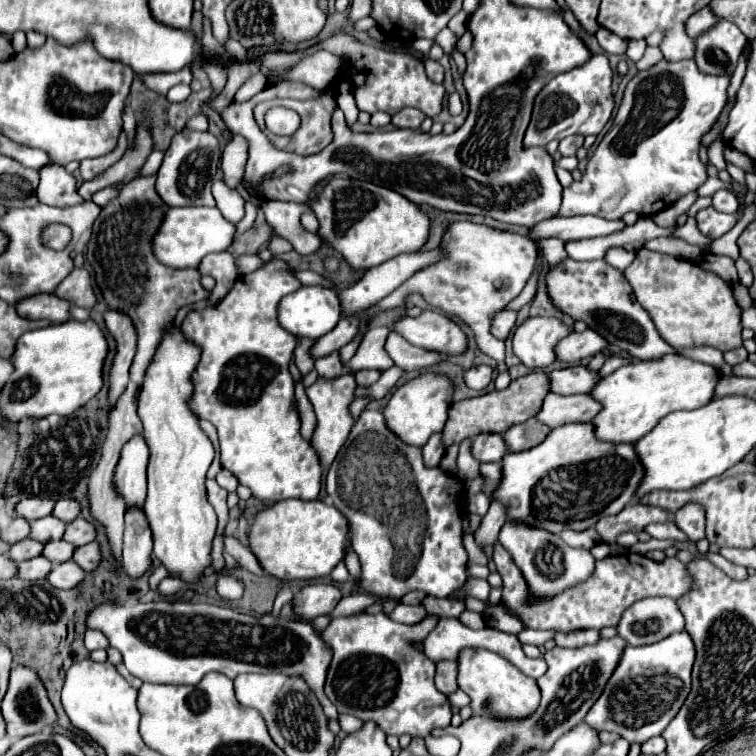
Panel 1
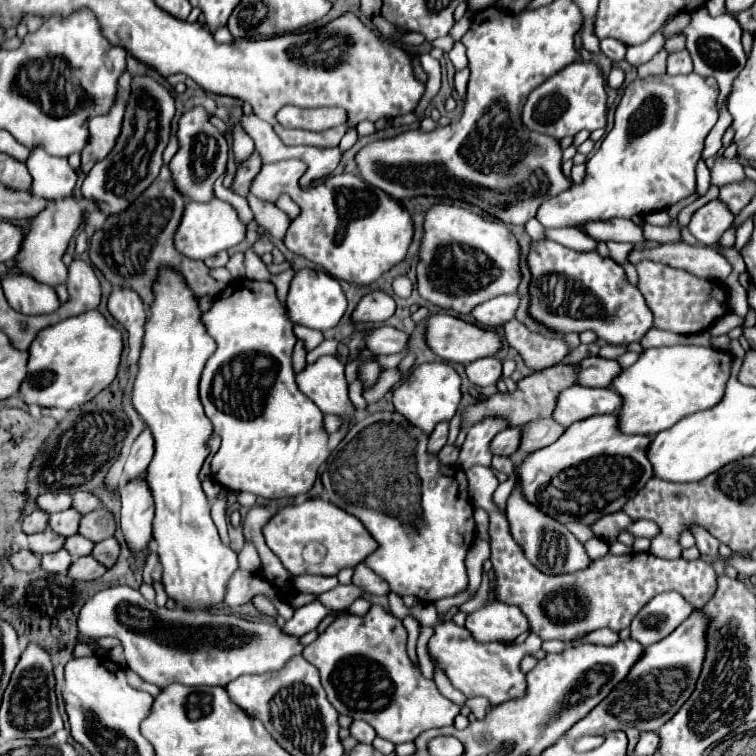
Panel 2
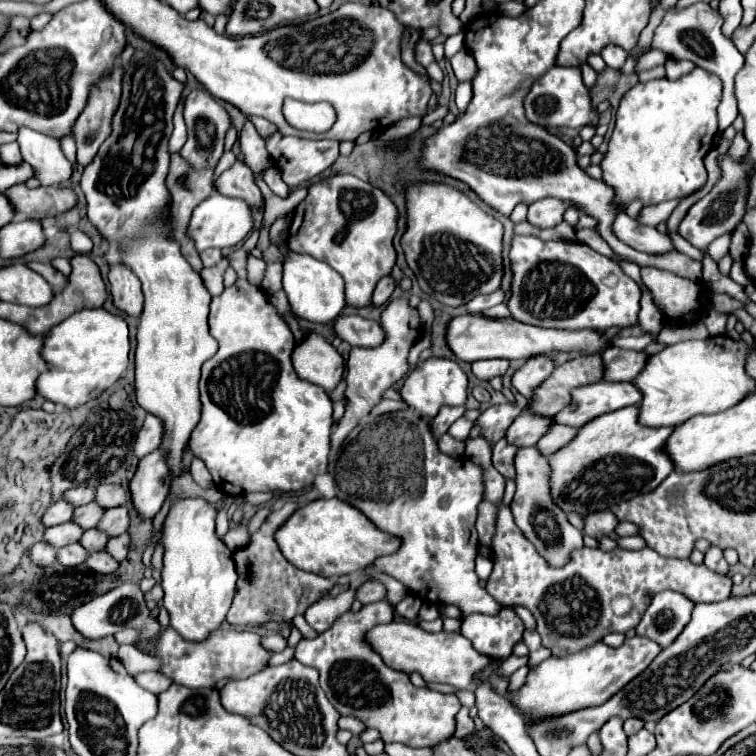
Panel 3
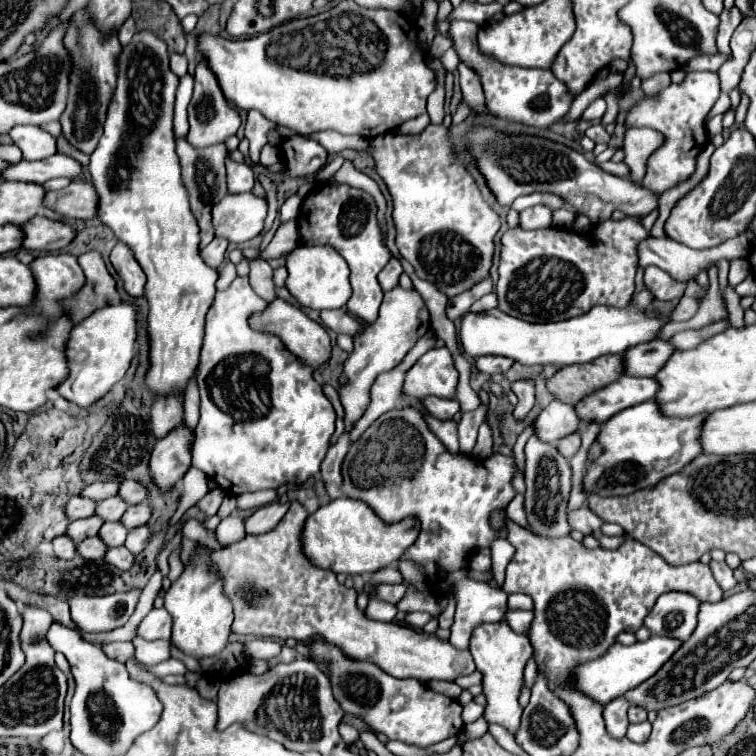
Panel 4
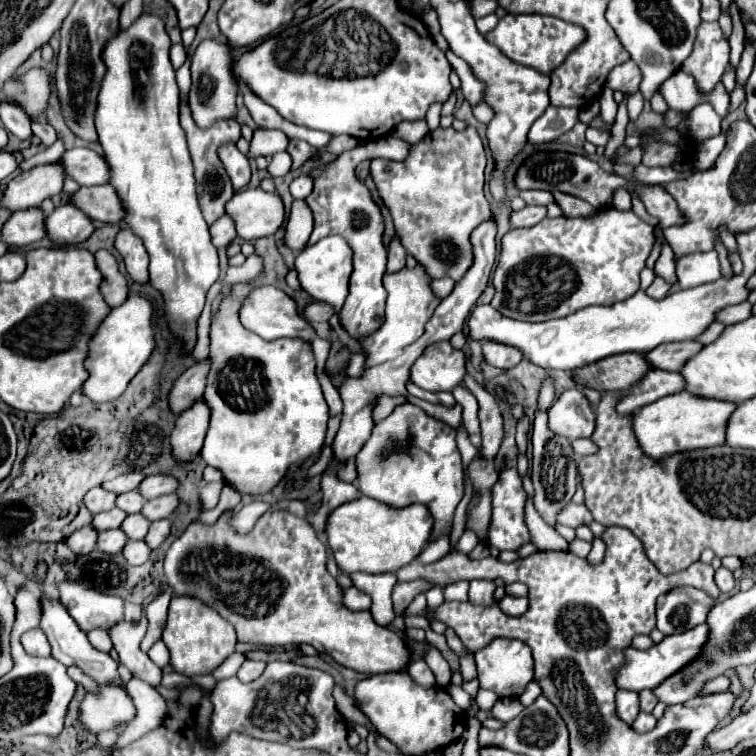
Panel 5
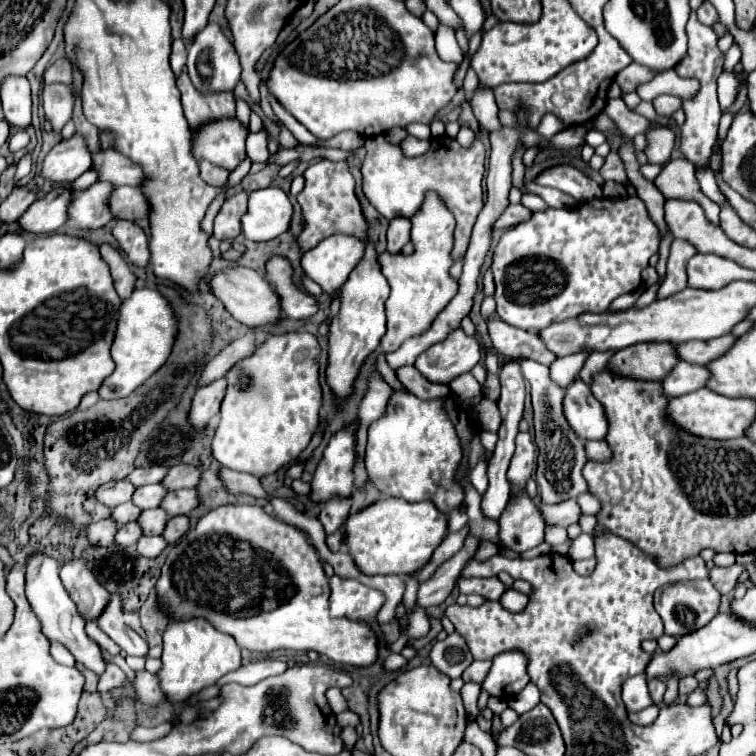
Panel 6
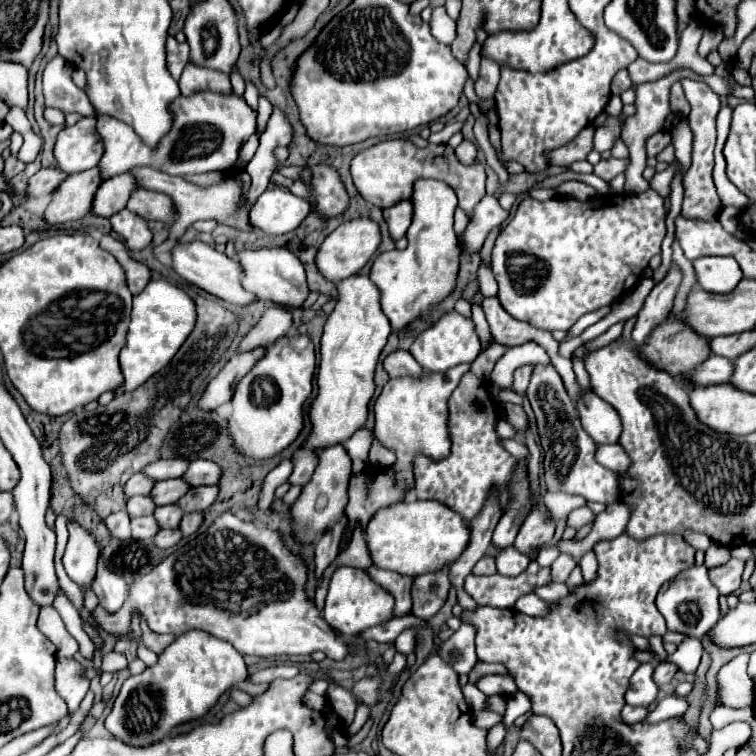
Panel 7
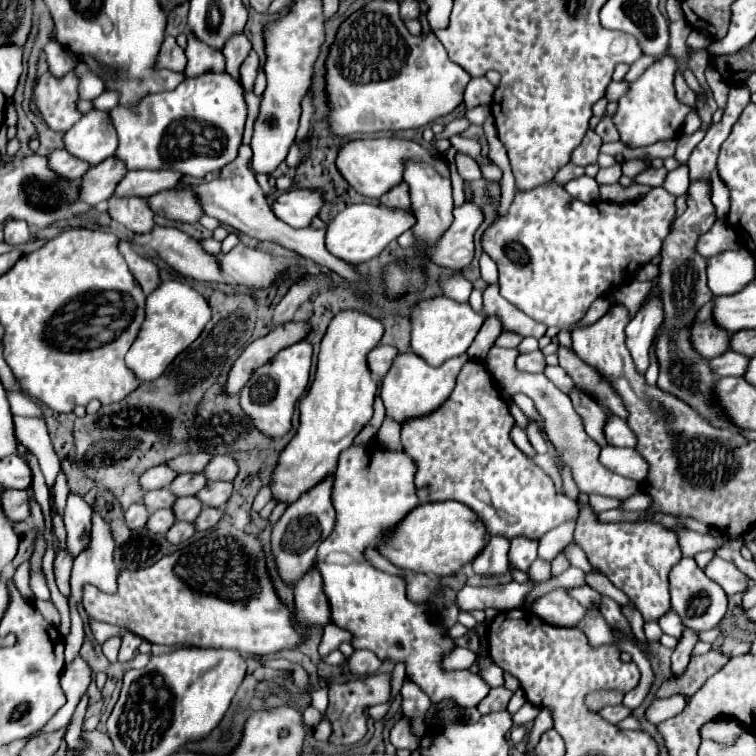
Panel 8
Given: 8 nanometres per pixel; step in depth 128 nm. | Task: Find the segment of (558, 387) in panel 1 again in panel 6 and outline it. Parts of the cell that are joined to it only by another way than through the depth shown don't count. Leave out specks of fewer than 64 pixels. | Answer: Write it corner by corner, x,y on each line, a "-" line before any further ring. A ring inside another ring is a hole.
728,334
728,336
720,336
716,340
690,340
684,344
678,344
678,356
686,362
692,364
708,364
720,356
724,356
724,352
728,352
736,342
736,336

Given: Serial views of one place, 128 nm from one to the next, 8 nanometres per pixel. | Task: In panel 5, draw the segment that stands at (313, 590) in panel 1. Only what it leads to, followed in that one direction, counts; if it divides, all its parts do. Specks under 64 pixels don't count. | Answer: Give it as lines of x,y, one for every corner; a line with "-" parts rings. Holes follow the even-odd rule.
414,580
414,582
402,582
402,584
396,584
394,592
392,592
392,600
394,600
394,612
396,616
402,616
404,610
408,608
408,604
422,592
428,592
430,588
434,588
436,584
430,582
430,580

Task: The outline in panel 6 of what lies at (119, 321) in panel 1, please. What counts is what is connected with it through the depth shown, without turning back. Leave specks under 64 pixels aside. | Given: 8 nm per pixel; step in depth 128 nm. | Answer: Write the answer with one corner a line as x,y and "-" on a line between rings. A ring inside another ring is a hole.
116,218
112,228
114,238
118,240
120,248
126,252
128,260
140,268
144,268
150,262
150,250
148,250
148,238
144,230
130,220

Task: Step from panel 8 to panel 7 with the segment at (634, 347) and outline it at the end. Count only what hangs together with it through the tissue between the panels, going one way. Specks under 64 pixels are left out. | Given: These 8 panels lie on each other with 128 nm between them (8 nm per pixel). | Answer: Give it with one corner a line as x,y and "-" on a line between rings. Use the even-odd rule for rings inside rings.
672,264
670,272
666,274
666,278
656,284
652,288
652,292
646,296
642,310
636,314
636,324
632,328
632,342
634,346
640,346
646,342
646,338
650,336
650,332
664,322
664,318
668,316
676,290
682,282
682,272
676,264

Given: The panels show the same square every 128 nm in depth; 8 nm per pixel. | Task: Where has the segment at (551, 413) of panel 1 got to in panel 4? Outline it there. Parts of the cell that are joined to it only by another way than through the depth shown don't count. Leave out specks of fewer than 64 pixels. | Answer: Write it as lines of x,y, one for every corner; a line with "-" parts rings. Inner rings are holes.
624,374
620,380
616,380
616,384
608,384
608,388
602,388
600,392
588,396
588,400
582,400
576,406
576,412
580,412
582,422
598,420
604,424
620,410
652,400
658,388
660,384
656,378
638,378

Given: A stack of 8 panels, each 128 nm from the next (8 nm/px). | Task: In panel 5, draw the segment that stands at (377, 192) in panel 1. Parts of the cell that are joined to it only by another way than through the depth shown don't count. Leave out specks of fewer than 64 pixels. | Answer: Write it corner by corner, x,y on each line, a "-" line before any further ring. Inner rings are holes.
384,136
366,142
364,146
358,146
358,150
342,152
336,160
328,164
316,166
310,176
314,180
314,188
310,196
306,198
308,206
314,214
314,232
308,240
308,246
316,244
318,240
340,234
348,240
348,244
354,250
354,272
350,276
350,294
344,302
344,308
340,310
340,326
354,338
362,340
370,334
374,334
384,324
384,302
386,302
386,290
382,286
382,276
386,272
386,248
382,244
382,216
376,208
376,204
370,198
368,188
356,178
354,168
362,160
374,158
386,158
389,160
404,160
410,152
410,144
406,140
-
380,234
380,238
378,238

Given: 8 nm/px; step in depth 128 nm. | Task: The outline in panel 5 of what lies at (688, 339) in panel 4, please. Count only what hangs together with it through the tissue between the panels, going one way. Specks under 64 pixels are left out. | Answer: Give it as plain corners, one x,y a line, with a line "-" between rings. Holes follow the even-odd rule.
714,322
700,338
696,338
696,340
706,340
706,342
714,342
722,332
724,332
724,328
726,328
726,324
722,324
722,322

